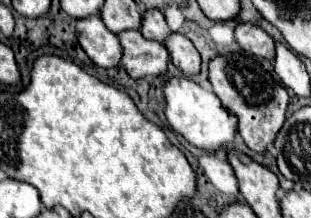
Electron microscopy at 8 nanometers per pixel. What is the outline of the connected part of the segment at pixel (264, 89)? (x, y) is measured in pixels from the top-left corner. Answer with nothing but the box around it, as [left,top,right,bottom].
[210,53,286,153]

